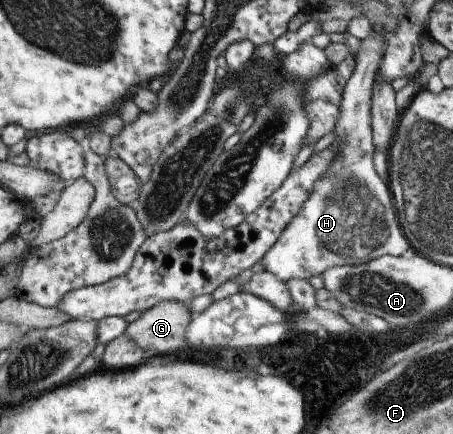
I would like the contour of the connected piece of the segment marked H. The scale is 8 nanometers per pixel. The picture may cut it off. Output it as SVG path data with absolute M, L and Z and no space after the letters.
M372 22L372 35L358 41L355 67L350 78L343 85L339 104L339 117L335 124L334 140L341 141L337 159L329 171L313 186L311 195L301 206L300 212L286 225L276 242L261 258L264 272L274 275L280 282L289 279L308 280L324 271L345 264L362 264L381 256L400 256L409 248L401 233L395 215L393 200L387 185L382 183L372 164L373 144L371 143L370 107L371 90L377 77L378 67L385 51L385 30L381 24Z

